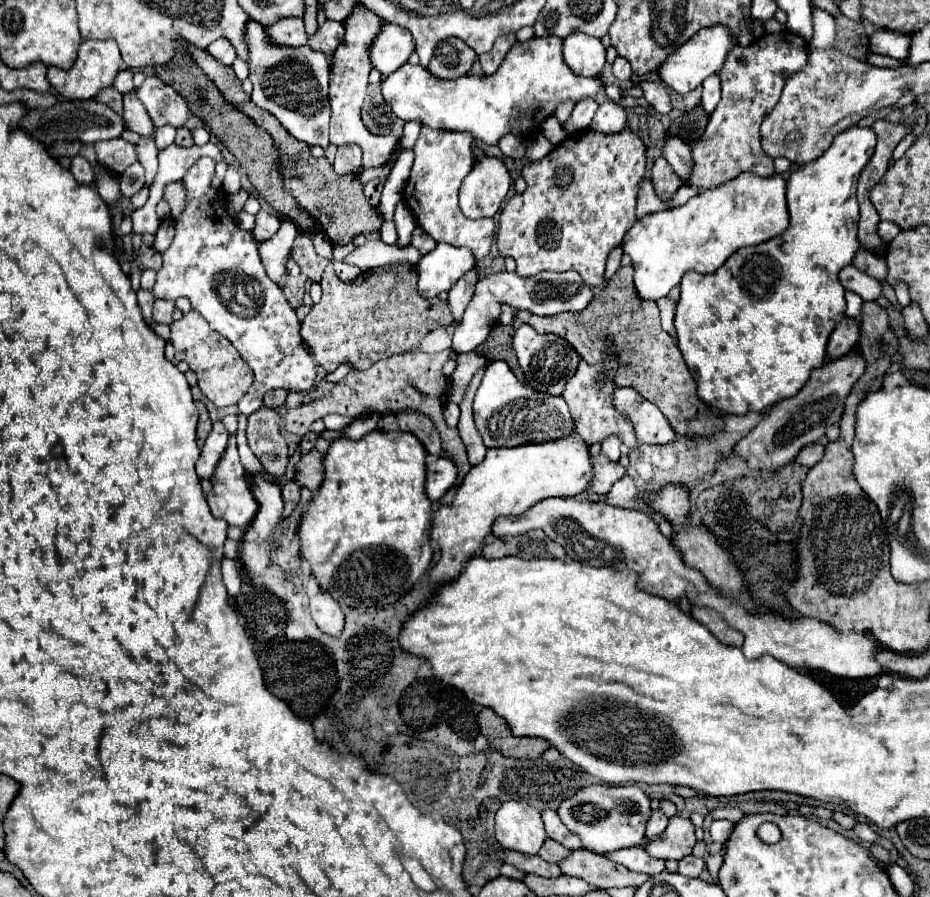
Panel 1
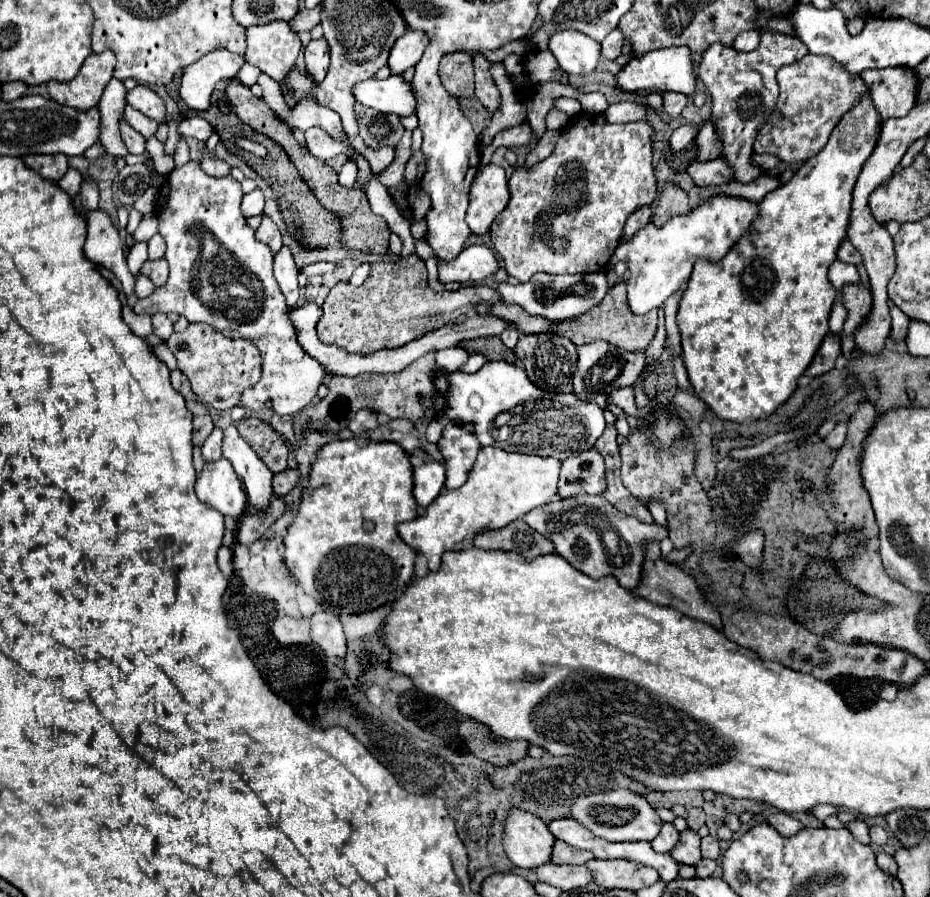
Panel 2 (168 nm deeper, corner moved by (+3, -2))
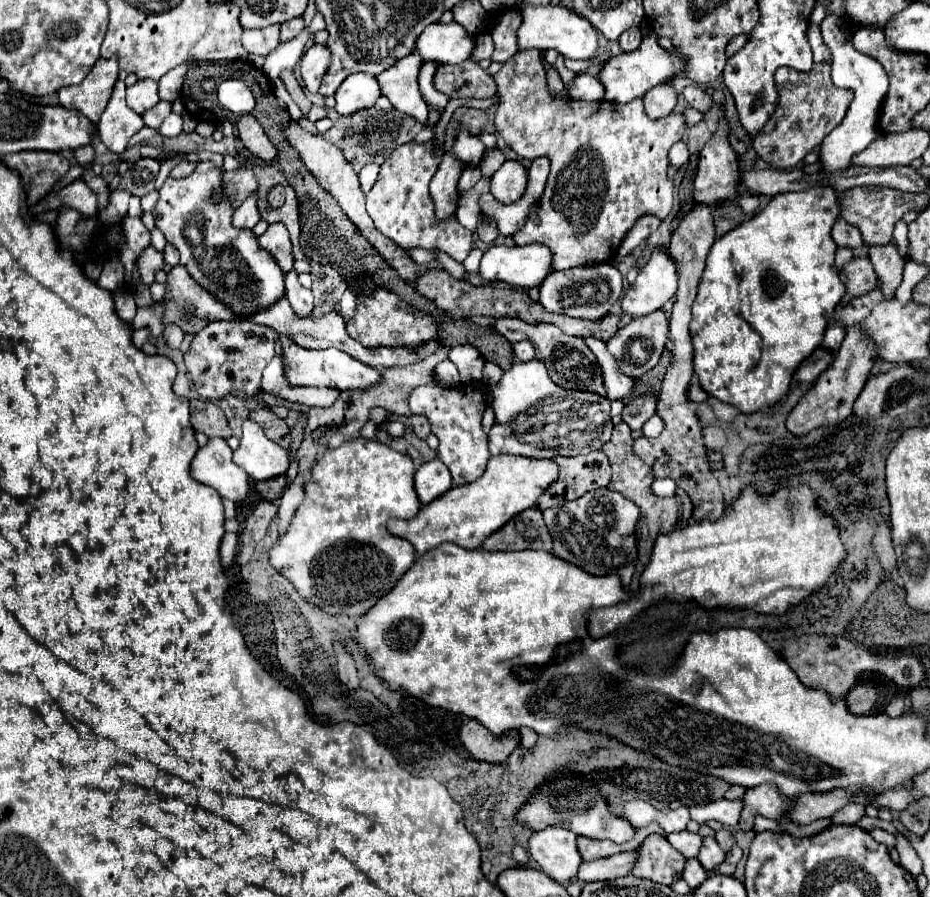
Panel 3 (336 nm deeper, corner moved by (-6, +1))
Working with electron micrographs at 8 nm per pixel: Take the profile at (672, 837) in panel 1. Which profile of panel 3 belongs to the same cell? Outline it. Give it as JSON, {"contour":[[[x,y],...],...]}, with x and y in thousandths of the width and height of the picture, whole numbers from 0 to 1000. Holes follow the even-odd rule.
{"contour":[[[756,933],[756,942],[754,942],[754,949],[752,949],[749,958],[752,958],[752,962],[762,971],[762,969],[767,969],[769,964],[777,962],[780,951],[777,951],[775,944],[771,942],[769,933]]]}

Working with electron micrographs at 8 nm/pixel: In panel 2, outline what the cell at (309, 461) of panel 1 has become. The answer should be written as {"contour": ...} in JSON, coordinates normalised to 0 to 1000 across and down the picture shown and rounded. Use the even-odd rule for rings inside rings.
{"contour":[[[308,524],[308,526],[301,526],[301,528],[295,528],[295,535],[292,535],[292,546],[297,553],[308,553],[320,537],[323,533],[323,524]]]}

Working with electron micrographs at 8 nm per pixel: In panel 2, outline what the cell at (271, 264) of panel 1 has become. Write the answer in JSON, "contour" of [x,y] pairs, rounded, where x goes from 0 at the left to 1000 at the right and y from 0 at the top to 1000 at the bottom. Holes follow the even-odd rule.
{"contour":[[[303,274],[303,279],[295,285],[295,308],[308,330],[310,343],[316,343],[320,337],[320,299],[310,274]]]}

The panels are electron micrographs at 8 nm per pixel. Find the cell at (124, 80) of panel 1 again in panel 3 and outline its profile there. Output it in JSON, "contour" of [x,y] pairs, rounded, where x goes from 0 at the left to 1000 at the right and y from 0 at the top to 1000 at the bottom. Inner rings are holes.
{"contour":[[[134,90],[124,93],[119,113],[115,115],[106,135],[106,155],[126,173],[137,168],[139,155],[152,144],[149,128],[134,115],[134,97]]]}

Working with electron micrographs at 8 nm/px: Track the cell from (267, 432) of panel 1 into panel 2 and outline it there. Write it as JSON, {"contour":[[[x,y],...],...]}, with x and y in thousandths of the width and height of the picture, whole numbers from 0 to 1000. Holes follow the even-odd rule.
{"contour":[[[262,466],[254,473],[258,486],[277,504],[292,526],[305,526],[310,515],[310,497],[305,488],[280,466]]]}

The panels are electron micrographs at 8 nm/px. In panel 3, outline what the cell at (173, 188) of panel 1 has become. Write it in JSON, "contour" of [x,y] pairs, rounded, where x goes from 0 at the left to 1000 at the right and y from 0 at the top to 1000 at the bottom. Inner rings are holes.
{"contour":[[[171,113],[165,122],[156,124],[152,130],[154,130],[154,135],[156,135],[158,142],[171,144],[173,137],[175,137],[175,133],[177,133],[184,124],[186,124],[186,122],[184,122],[184,115],[182,115],[182,113]]]}

